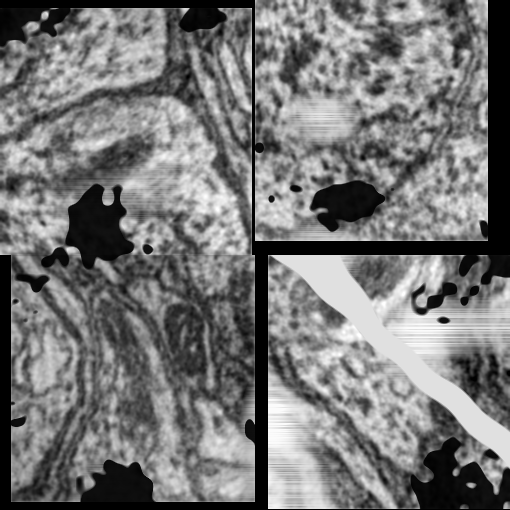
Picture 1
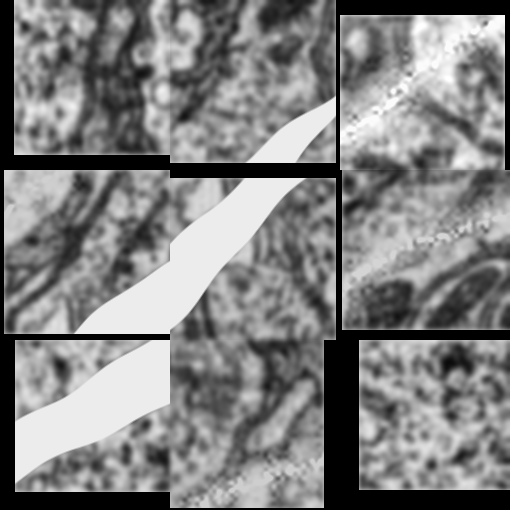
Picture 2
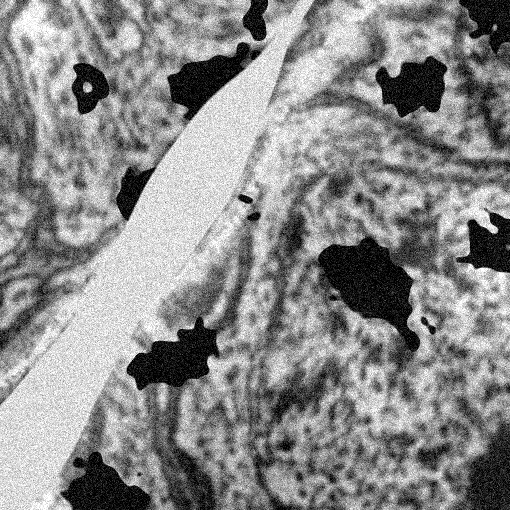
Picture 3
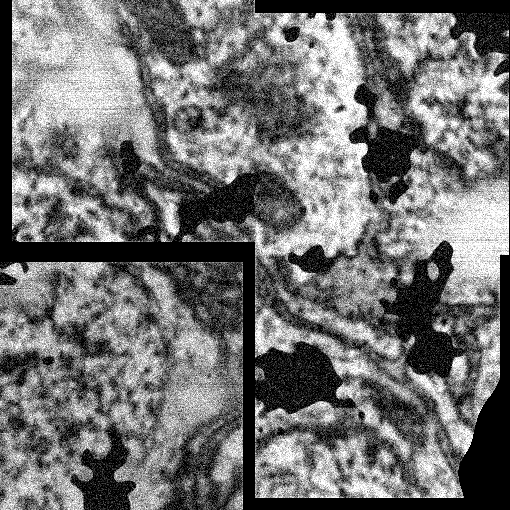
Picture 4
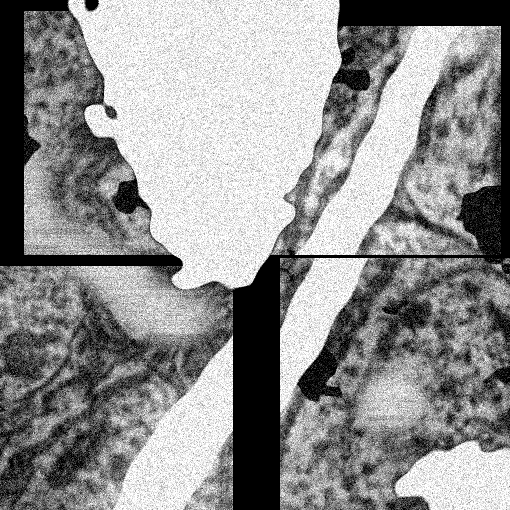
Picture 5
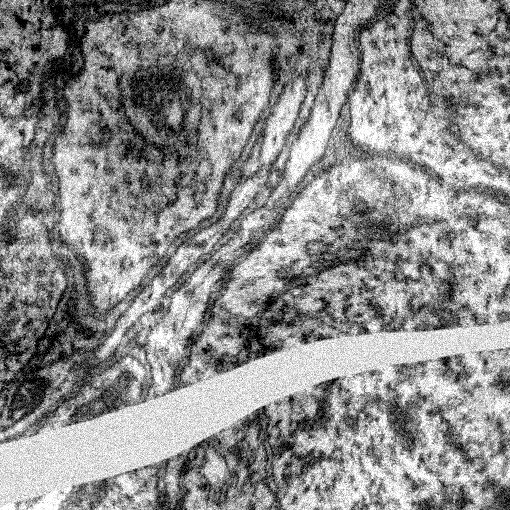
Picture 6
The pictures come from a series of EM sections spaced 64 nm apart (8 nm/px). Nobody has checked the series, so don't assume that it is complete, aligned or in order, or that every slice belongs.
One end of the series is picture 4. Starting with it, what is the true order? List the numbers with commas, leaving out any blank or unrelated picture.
4, 5, 3, 6, 1, 2

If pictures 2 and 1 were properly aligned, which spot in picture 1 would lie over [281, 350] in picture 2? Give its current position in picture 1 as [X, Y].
[247, 25]

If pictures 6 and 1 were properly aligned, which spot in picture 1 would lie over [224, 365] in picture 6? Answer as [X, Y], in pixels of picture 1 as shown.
[21, 314]

